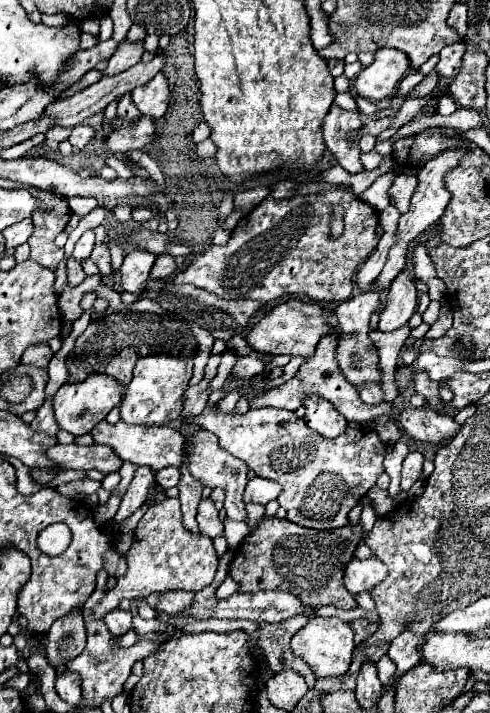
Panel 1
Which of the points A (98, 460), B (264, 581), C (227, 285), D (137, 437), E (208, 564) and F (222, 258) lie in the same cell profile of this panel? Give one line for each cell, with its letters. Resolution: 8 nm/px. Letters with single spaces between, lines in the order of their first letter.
A
B
C F
D
E

